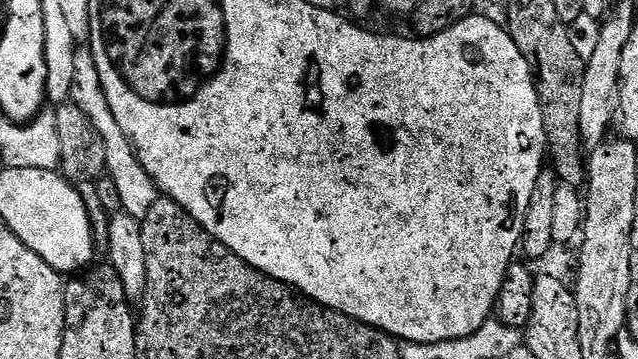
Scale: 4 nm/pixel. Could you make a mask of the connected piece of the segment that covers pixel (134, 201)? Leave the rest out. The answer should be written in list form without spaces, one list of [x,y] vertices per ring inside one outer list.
[[[79,45],[75,48],[70,102],[76,103],[81,113],[85,113],[89,121],[93,121],[93,129],[97,129],[101,141],[105,141],[105,161],[107,162],[105,175],[112,178],[114,184],[117,185],[122,210],[128,211],[133,217],[142,221],[145,213],[149,213],[149,209],[153,209],[153,205],[161,197],[161,192],[149,177],[149,173],[145,173],[145,165],[141,165],[129,137],[121,133],[121,125],[117,125],[117,117],[113,117],[105,101],[99,74],[95,72],[95,62],[91,59],[91,49],[87,45]]]

